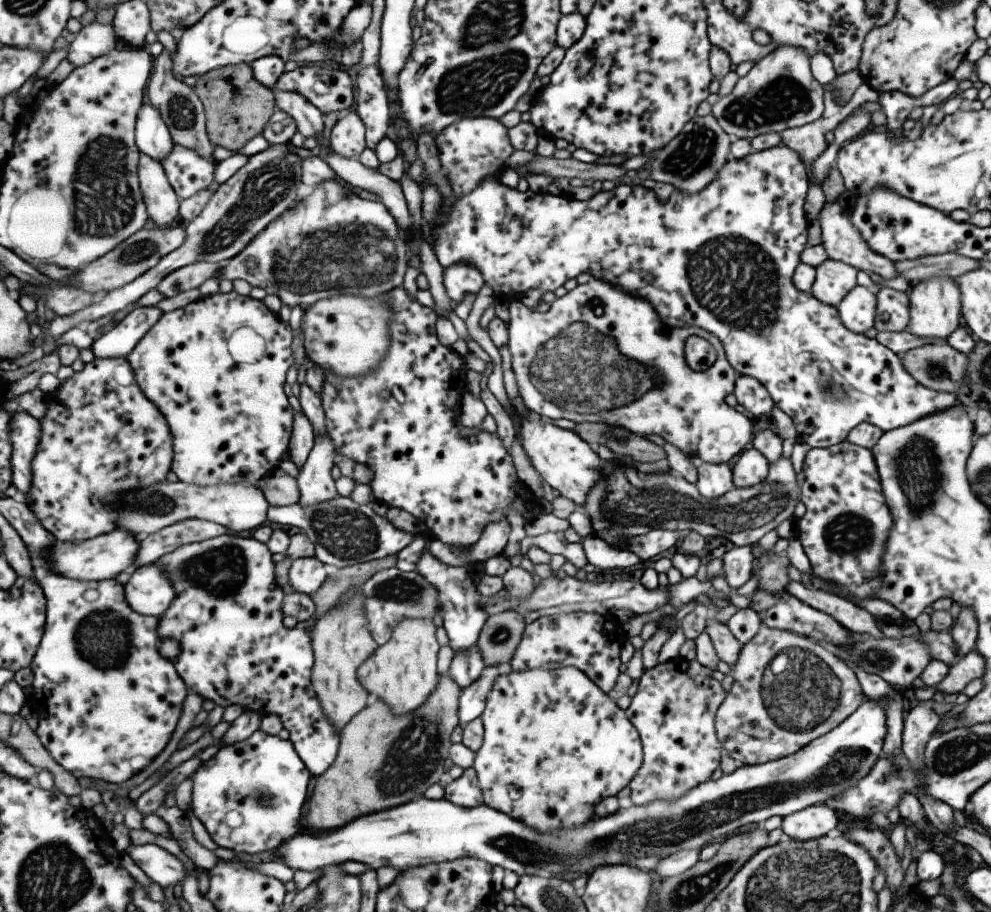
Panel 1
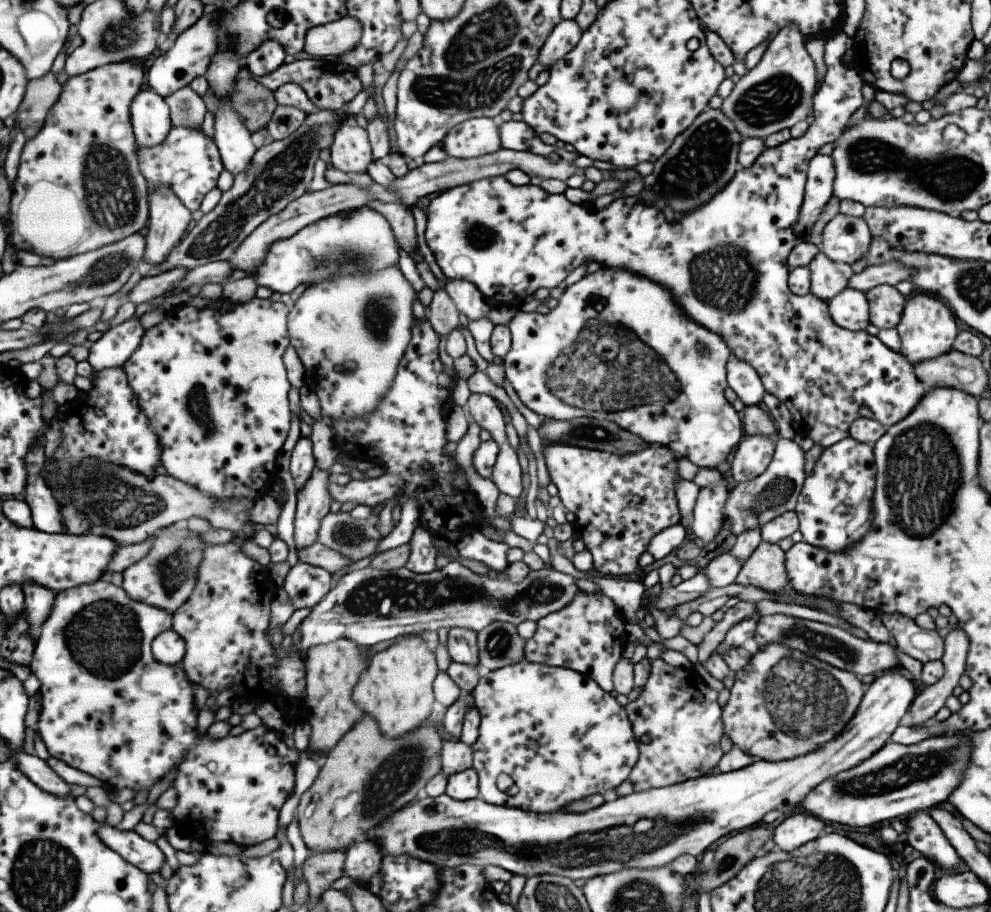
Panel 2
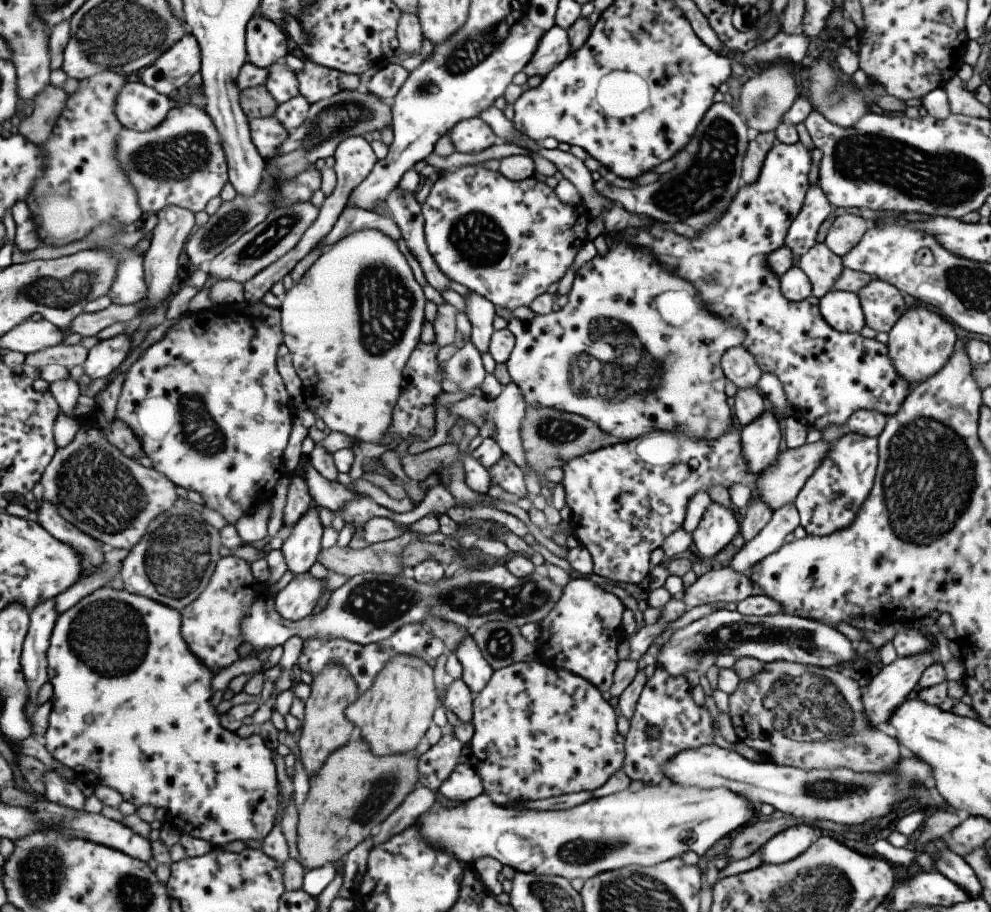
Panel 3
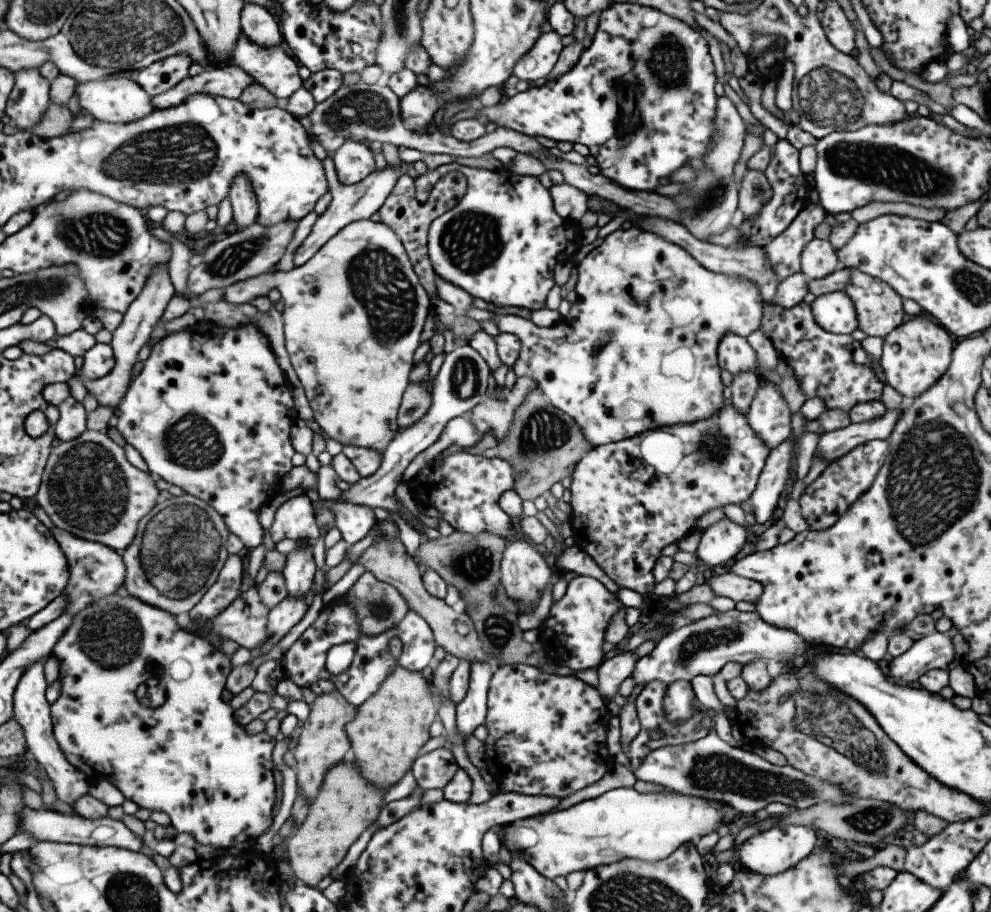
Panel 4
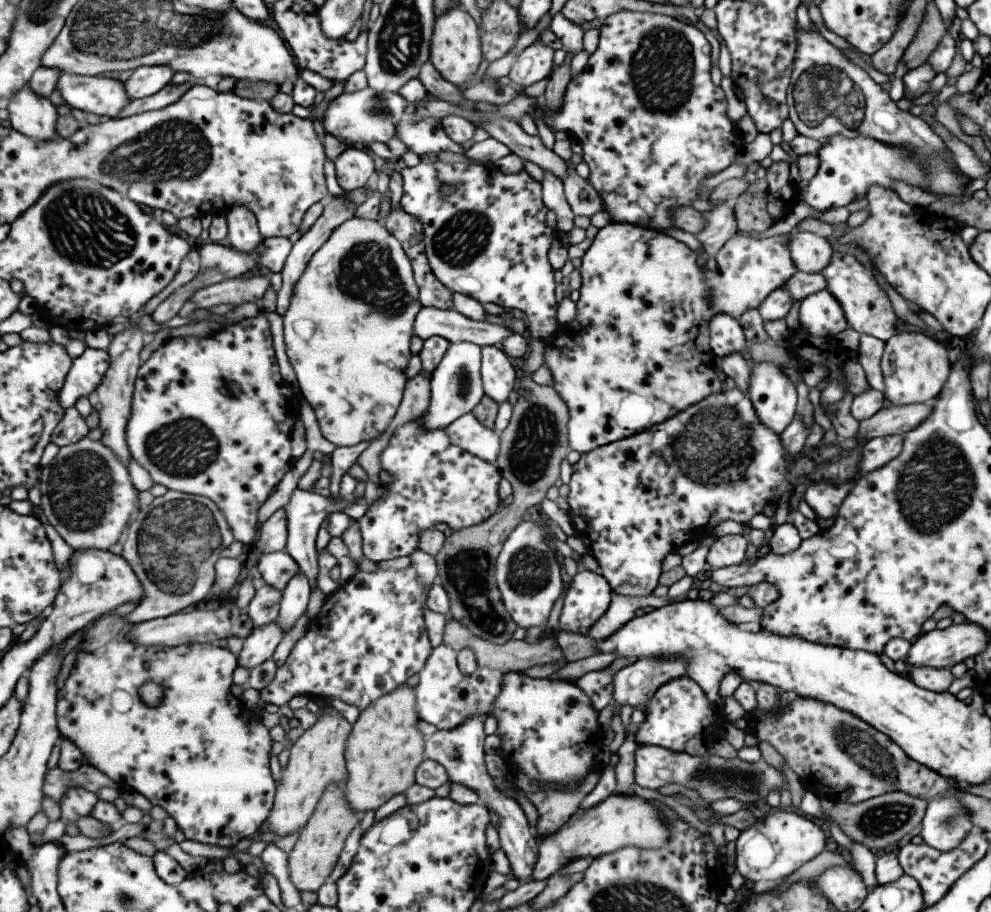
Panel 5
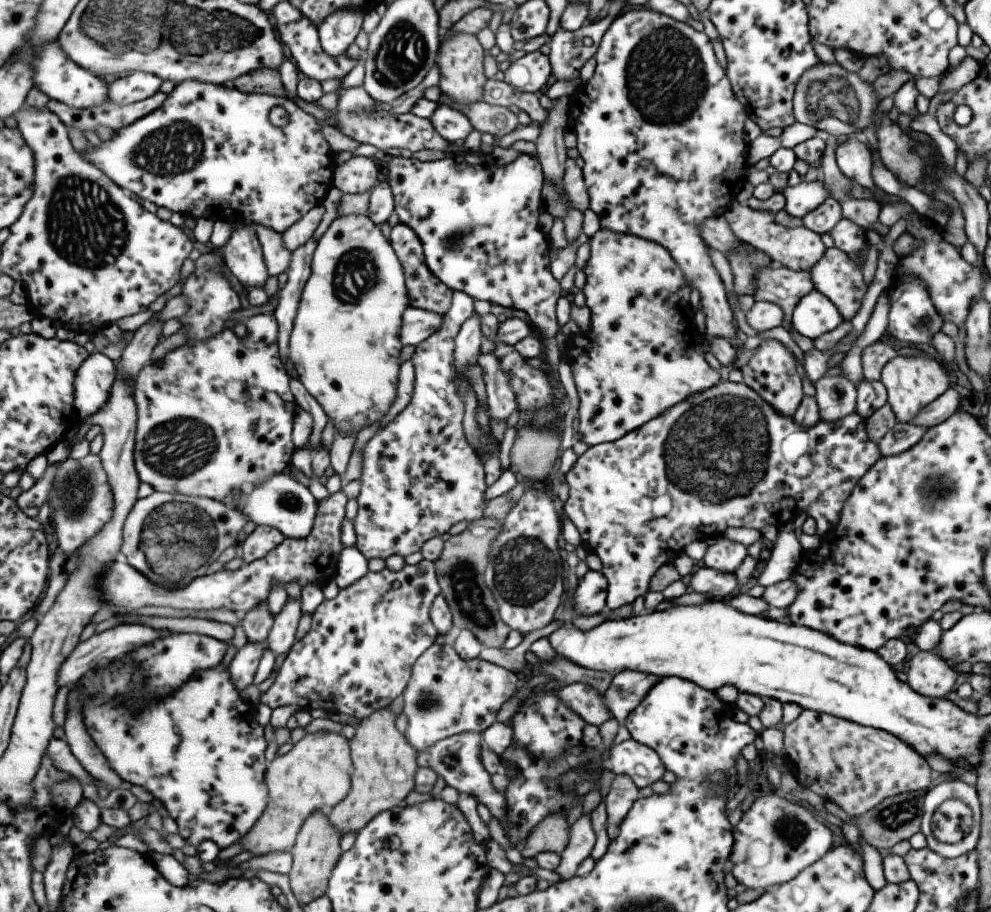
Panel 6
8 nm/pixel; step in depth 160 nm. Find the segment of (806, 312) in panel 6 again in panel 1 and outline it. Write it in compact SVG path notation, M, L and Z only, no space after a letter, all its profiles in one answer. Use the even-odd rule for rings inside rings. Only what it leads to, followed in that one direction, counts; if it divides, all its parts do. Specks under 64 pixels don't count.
M855 285L836 306L841 324L854 333L863 333L874 326L876 298L875 293Z

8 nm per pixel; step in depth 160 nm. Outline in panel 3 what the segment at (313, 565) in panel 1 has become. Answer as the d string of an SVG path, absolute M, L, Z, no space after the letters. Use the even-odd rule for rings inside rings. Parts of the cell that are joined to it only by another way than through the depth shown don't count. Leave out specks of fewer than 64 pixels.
M309 571L295 575L289 584L276 596L276 609L286 619L298 621L309 616L313 608L321 602L325 592L335 592L350 578L339 573L329 572L322 579L315 578Z

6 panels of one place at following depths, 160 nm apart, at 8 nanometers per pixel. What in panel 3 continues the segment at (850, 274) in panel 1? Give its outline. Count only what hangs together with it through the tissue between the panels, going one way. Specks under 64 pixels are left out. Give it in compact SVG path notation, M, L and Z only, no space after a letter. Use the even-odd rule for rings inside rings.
M815 243L805 254L798 258L796 264L811 285L811 294L816 299L832 290L836 278L843 270L842 260L833 254L825 243Z

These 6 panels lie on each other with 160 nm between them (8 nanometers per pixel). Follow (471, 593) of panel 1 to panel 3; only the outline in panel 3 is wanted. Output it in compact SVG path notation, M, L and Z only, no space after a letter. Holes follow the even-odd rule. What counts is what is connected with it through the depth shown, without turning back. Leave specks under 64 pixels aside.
M471 633L465 635L458 645L455 645L455 658L462 666L461 680L475 696L493 672L492 668L483 660Z

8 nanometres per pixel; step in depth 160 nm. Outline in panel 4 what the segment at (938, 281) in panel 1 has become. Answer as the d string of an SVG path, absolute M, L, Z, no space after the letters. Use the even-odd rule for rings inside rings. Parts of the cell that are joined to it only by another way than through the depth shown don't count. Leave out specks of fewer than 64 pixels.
M921 314L909 316L896 326L886 337L878 360L884 380L903 397L904 401L919 396L934 385L947 370L952 348L956 343L941 325L921 317Z

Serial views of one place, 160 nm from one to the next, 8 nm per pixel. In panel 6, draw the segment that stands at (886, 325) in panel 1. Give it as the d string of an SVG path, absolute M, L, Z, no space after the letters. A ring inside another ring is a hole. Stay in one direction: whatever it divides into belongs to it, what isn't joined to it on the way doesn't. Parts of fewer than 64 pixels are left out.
M834 246L825 249L823 256L808 271L813 289L835 305L843 321L855 316L867 288L859 269L859 265Z

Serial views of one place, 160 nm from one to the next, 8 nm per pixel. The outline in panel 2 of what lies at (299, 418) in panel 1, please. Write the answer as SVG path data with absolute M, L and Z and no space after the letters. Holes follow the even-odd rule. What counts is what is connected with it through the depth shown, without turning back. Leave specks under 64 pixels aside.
M305 436L300 437L290 460L290 473L297 493L303 486L307 486L307 482L313 476L316 468L316 458L311 436L308 438L305 438Z

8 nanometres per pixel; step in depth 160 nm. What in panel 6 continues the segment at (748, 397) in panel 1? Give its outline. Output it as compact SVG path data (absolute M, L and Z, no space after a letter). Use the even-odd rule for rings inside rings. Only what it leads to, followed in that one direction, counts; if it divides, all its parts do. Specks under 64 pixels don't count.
M647 6L627 7L621 11L602 34L597 50L594 54L596 62L591 78L581 84L570 98L571 107L568 111L568 126L576 134L576 149L578 156L584 162L582 166L582 179L585 183L589 197L588 208L599 217L600 229L610 230L613 233L628 234L643 237L660 244L677 263L684 276L684 281L690 290L696 288L700 296L700 306L705 314L704 337L705 340L720 338L731 343L735 341L735 326L733 325L732 310L725 298L724 286L712 265L707 254L707 246L699 236L698 226L707 217L721 214L731 201L735 200L736 194L741 190L744 182L747 182L748 167L746 164L746 147L744 134L744 122L747 114L742 104L734 97L730 82L726 73L716 61L714 50L709 38L703 31L695 31L687 23L682 23L668 16L659 14Z

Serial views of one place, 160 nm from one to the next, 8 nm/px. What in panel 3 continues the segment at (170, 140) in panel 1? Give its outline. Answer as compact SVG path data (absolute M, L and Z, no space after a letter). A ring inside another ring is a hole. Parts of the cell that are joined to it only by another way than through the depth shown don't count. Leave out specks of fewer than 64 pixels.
M141 81L127 83L116 100L116 114L123 126L142 133L162 125L173 108L170 97Z

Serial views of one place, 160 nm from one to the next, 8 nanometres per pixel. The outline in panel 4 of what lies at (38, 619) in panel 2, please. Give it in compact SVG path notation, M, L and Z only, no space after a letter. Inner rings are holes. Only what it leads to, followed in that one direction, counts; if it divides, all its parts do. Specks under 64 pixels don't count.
M47 657L42 658L42 661L34 662L34 665L29 665L24 670L14 694L14 718L25 729L28 750L35 756L52 780L57 798L72 805L78 798L89 793L91 784L82 769L78 769L71 759L67 758L56 739L52 721L52 704L49 704L45 698L45 690L47 690L45 664L47 664Z

